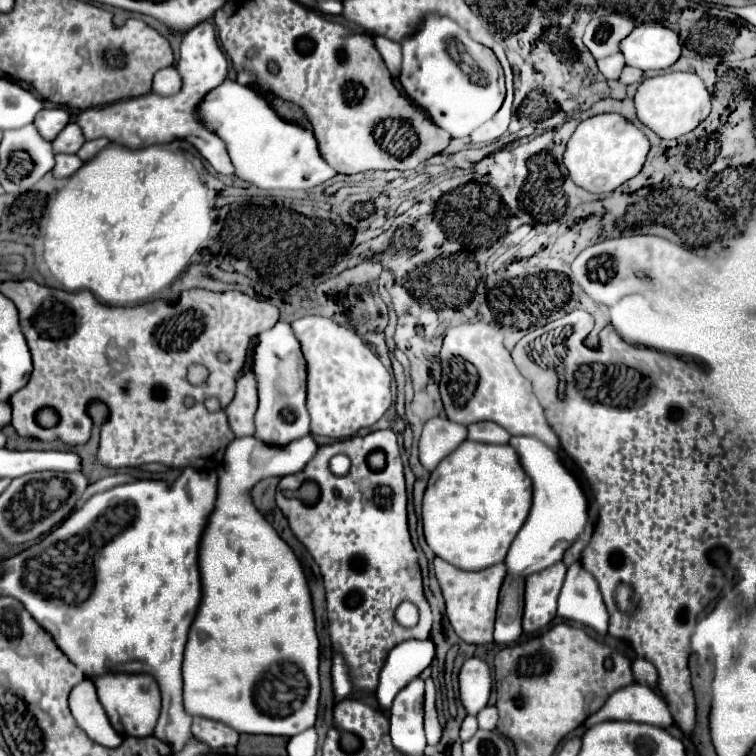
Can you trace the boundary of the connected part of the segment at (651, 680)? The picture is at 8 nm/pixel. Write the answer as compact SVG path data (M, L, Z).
M636 658L632 662L631 669L638 682L644 683L652 689L656 688L658 674L652 663L641 658Z

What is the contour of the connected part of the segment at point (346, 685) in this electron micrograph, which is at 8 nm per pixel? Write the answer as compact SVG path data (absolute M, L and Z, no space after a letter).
M334 654L334 664L332 664L332 682L334 682L334 694L336 694L336 702L344 700L350 696L352 688L350 688L350 680L346 676L346 664L342 660L340 654Z

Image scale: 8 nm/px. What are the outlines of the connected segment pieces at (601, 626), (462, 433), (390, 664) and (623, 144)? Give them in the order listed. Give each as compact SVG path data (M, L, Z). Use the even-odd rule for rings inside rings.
M574 562L566 572L558 598L558 616L590 626L602 636L608 632L608 610L602 602L598 584L580 562Z
M430 418L420 434L418 450L420 464L426 470L434 470L442 458L446 458L460 442L466 440L466 426L454 424L448 418Z
M404 640L394 646L380 672L380 684L376 688L376 700L382 712L390 710L394 696L414 680L434 658L432 640Z
M598 114L580 122L570 136L564 152L564 166L576 186L588 192L608 194L642 170L648 150L650 142L632 122L620 114Z

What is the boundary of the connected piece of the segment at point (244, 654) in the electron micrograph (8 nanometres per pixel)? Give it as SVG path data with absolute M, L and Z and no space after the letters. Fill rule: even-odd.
M246 436L234 438L224 452L224 462L218 468L218 502L200 540L202 602L190 626L182 666L184 710L190 716L224 722L236 732L274 736L296 736L316 722L318 636L310 590L298 558L250 498L250 490L262 478L300 472L316 446L312 436L286 446L266 446ZM280 662L292 662L304 672L308 694L292 714L268 716L254 704L254 686L272 664Z

